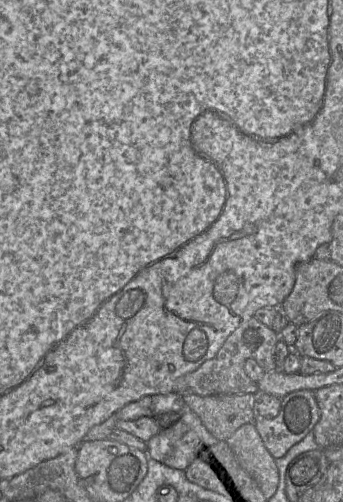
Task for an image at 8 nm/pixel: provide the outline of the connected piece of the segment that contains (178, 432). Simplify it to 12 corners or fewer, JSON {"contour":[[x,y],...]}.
{"contour":[[190,410],[146,445],[151,459],[185,471],[215,438]]}

